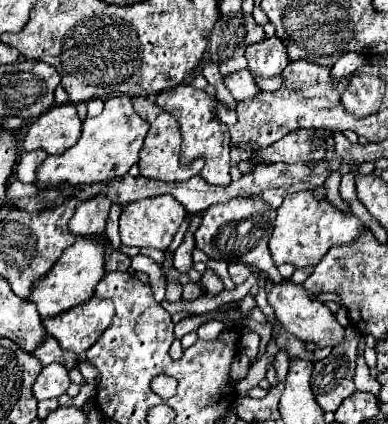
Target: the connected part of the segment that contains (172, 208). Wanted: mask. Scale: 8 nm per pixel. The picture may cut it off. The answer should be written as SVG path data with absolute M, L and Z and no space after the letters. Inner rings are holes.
M158 195L150 199L140 199L126 205L126 211L120 215L120 239L128 247L154 247L160 251L166 251L172 243L186 211L180 201L176 201L172 195Z

